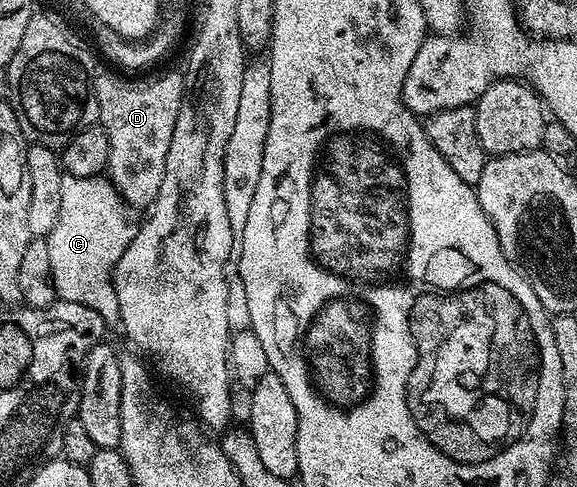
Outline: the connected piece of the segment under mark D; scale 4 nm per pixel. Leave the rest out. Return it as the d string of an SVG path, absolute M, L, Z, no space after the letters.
M166 71L163 75L154 75L151 79L142 79L146 77L126 77L130 79L121 79L118 75L97 75L93 76L94 92L98 102L98 123L108 133L108 145L110 146L110 156L108 157L108 178L115 189L118 190L119 197L126 204L127 208L134 207L149 208L154 202L154 198L160 193L160 181L164 181L164 161L168 157L168 145L172 145L172 129L176 129L176 117L180 113L182 97L186 94L186 80L183 72Z

